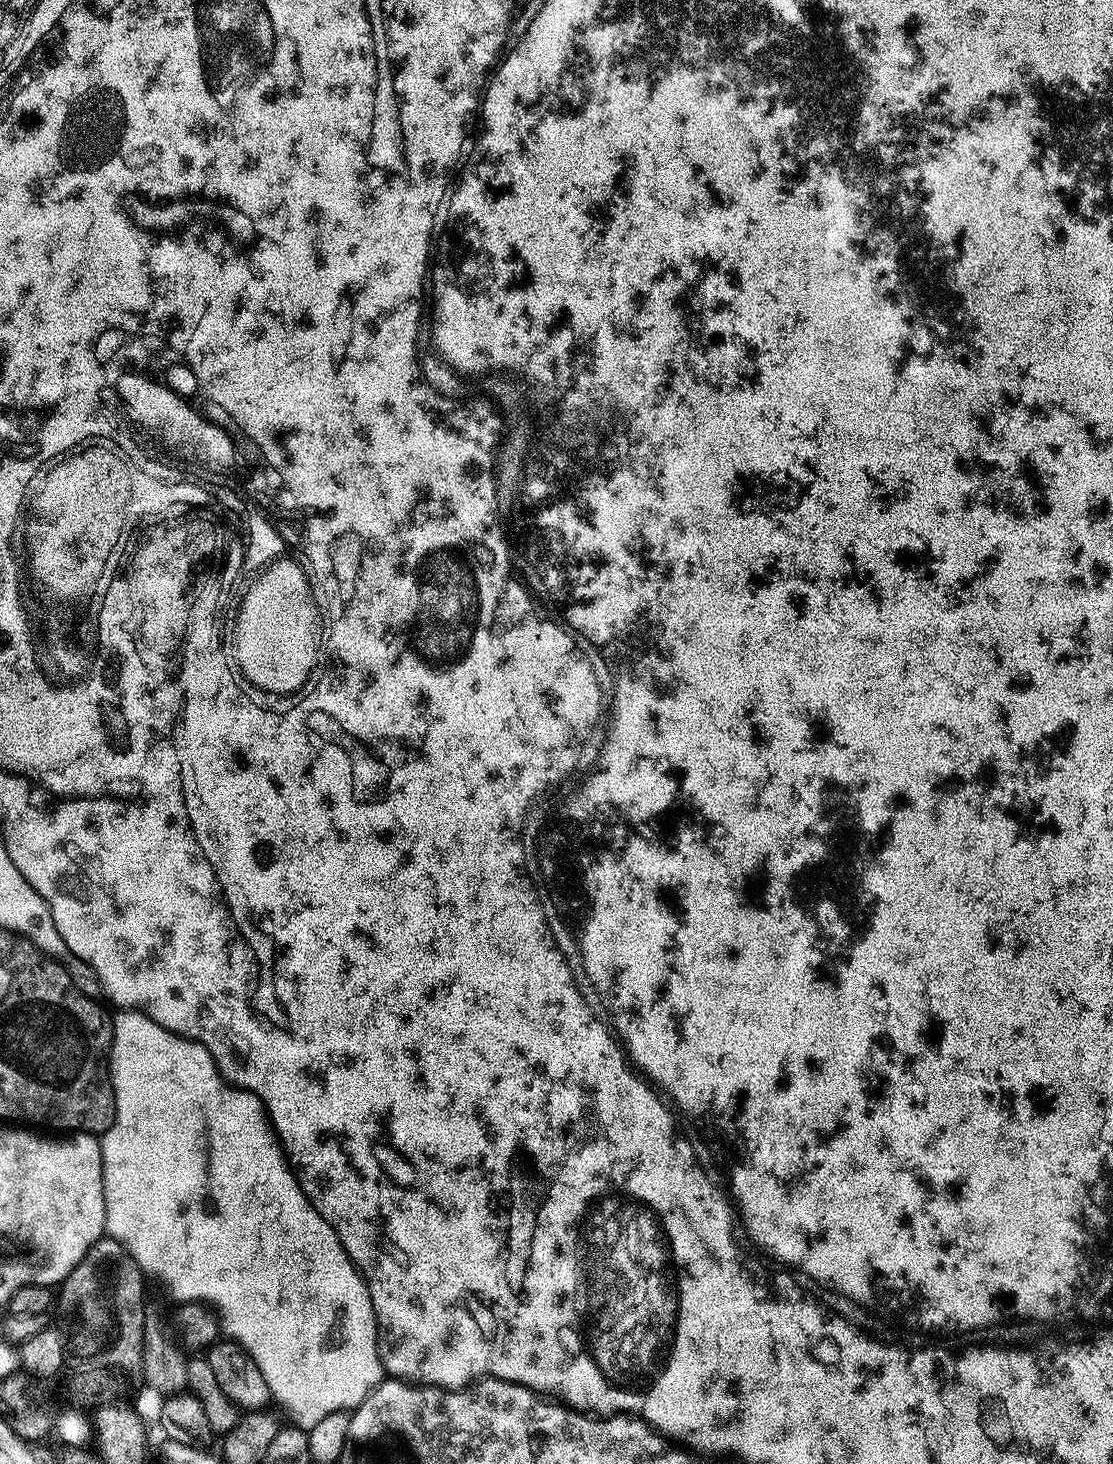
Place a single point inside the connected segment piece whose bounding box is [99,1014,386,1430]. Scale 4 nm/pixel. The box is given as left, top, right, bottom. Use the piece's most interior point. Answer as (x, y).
(196, 1188)

